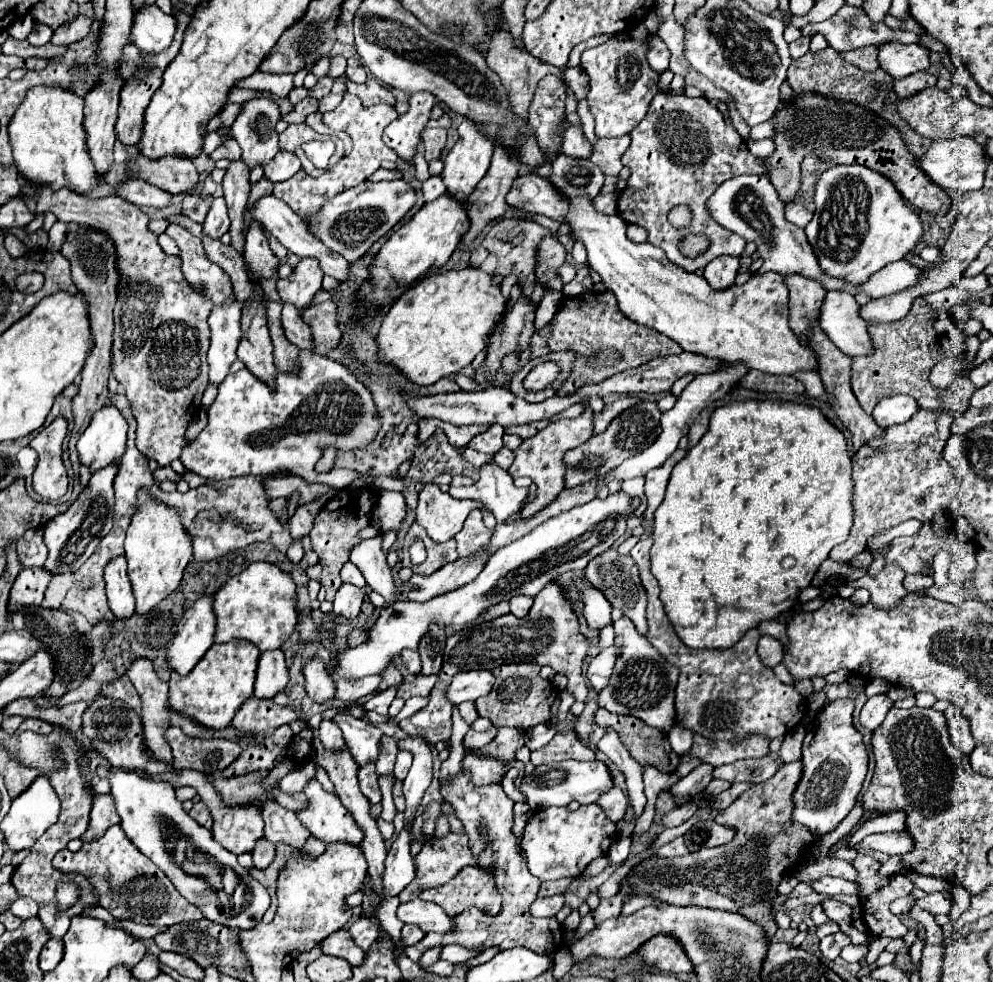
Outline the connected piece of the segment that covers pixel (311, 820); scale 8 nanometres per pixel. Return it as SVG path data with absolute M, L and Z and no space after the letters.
M310 778L302 792L306 794L308 806L298 810L296 816L316 838L324 842L362 842L362 830L336 794L328 794L316 778Z

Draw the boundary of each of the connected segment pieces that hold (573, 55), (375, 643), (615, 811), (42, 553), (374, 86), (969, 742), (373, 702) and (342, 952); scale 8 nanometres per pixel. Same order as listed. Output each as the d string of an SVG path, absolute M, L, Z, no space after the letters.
M602 34L602 36L596 36L596 38L590 38L590 40L577 44L570 53L567 67L579 66L581 55L584 50L604 44L604 42L606 42L606 40L610 40L610 38L612 38L612 36L604 36L604 34Z
M624 492L608 496L606 500L594 498L588 504L562 512L558 518L546 520L524 538L500 548L490 556L490 562L486 562L480 576L466 586L460 586L458 590L446 592L426 602L394 602L394 606L382 608L376 622L368 630L366 642L338 652L336 660L328 668L330 678L334 682L352 682L370 674L382 674L394 662L394 658L402 654L402 650L418 650L420 640L428 634L428 628L432 624L462 628L474 622L490 606L506 602L512 596L536 596L556 576L568 570L584 568L592 558L606 552L612 542L624 534L626 518L630 514L630 496Z
M612 788L608 790L606 794L602 794L602 798L598 798L598 804L602 806L604 814L612 820L612 822L618 822L626 816L626 810L628 810L628 798L624 796L624 792L620 788Z
M42 528L28 530L16 544L18 558L24 568L42 566L46 562L46 544L42 542Z
M340 76L336 80L344 80L346 90L356 94L362 100L364 106L372 106L372 104L390 104L390 106L394 106L396 104L396 98L394 98L392 90L388 86L384 86L384 84L378 84L372 78L368 78L364 84L356 84L346 76Z
M958 712L954 718L948 720L948 730L952 744L956 744L964 754L970 754L974 748L974 740L970 736L970 724L962 712Z
M388 688L388 690L376 694L374 698L370 698L370 700L364 704L364 708L366 708L366 710L374 710L374 712L386 716L386 714L388 714L388 706L390 706L392 700L394 700L394 690Z
M344 928L330 934L326 940L322 940L322 952L328 954L328 956L344 958L352 966L360 966L366 958L366 952L354 944L348 930L344 930Z

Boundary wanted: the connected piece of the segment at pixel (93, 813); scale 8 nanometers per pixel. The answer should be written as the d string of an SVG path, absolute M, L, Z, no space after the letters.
M104 794L104 796L94 796L92 802L92 810L90 810L90 824L86 834L82 834L82 842L92 842L96 838L100 838L112 824L118 824L120 818L116 814L114 808L114 800L112 796Z

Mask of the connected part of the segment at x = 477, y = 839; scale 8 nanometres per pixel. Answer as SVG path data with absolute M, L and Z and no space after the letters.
M460 770L458 778L440 790L444 800L448 800L454 806L456 818L462 820L466 834L470 836L470 852L478 858L478 864L484 870L490 870L494 874L494 882L498 886L498 892L502 896L502 910L498 916L482 916L474 908L464 910L454 922L458 922L458 930L454 934L426 934L424 940L420 940L414 946L406 948L406 956L410 956L414 962L434 946L446 946L446 944L460 944L464 948L492 948L498 946L500 950L512 948L512 946L524 946L528 950L534 950L542 956L550 956L556 952L556 934L558 934L558 948L564 946L564 928L556 918L534 918L530 916L530 904L536 900L540 880L534 878L526 866L526 860L520 850L520 838L514 834L514 814L512 806L514 802L504 794L502 786L484 786L474 788L470 784L470 776Z

